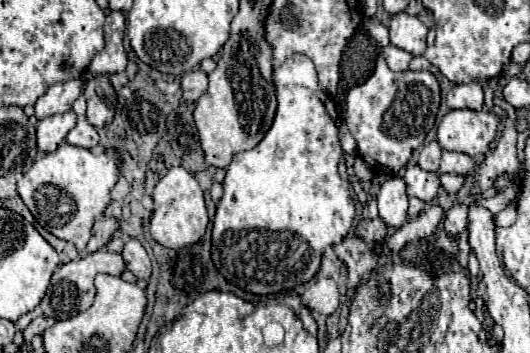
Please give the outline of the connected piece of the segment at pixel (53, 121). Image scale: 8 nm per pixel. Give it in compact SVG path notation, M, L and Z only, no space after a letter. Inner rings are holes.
M66 111L62 115L52 115L42 121L38 121L36 135L38 135L38 151L52 153L60 141L66 139L68 131L76 125L76 115L72 111Z

